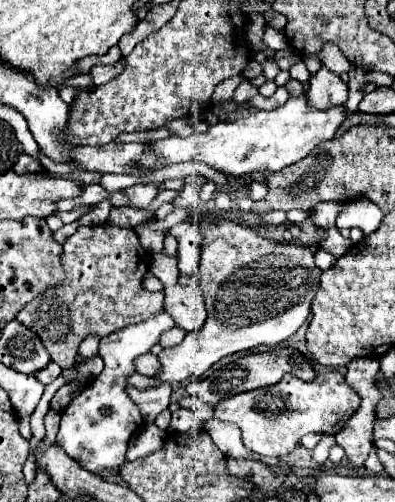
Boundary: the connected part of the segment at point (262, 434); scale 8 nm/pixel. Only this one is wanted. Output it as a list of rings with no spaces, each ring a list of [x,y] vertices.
[[[336,370],[328,374],[318,374],[312,382],[304,382],[292,374],[286,374],[274,386],[242,392],[218,402],[216,418],[238,424],[248,450],[260,456],[286,456],[308,432],[338,434],[344,428],[344,422],[356,412],[358,406],[358,392],[352,390],[344,374]]]

